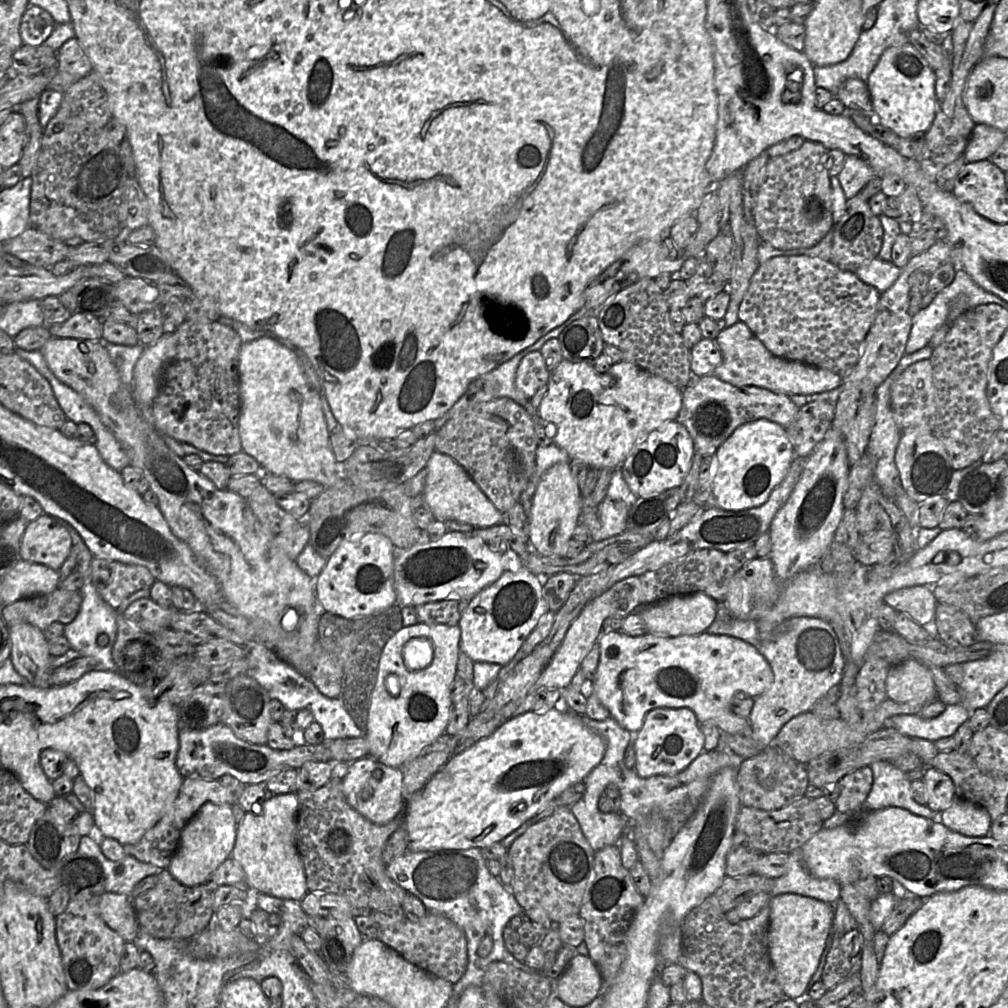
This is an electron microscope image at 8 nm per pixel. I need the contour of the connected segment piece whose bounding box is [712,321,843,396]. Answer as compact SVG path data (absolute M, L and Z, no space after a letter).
M741 321L721 330L716 342L723 359L712 375L737 387L757 386L789 396L834 391L843 384L843 378L830 370L773 355Z

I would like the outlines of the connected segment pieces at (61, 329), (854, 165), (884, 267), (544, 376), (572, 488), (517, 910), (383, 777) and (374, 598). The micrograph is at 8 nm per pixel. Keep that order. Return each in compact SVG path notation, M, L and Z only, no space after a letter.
M80 311L72 314L65 322L49 327L52 337L102 340L102 320Z
M847 155L842 171L838 174L845 196L847 199L858 195L861 190L877 174L862 158L855 155Z
M878 256L854 271L864 283L875 287L880 293L887 291L900 277L901 272L902 268Z
M531 351L519 363L515 386L527 399L531 399L541 386L548 383L550 373L540 351Z
M559 462L547 469L536 484L530 516L529 544L543 556L564 557L574 529L580 523L582 496L569 462Z
M481 849L406 852L394 858L386 866L386 871L396 884L418 897L428 911L446 916L463 930L467 940L468 964L462 978L453 984L452 995L460 998L467 987L481 986L492 962L501 961L525 972L537 972L517 961L504 944L504 928L512 917L522 915L525 910L511 889L490 873Z
M371 757L351 762L342 780L342 789L347 803L367 820L378 825L385 825L403 815L406 799L402 795L402 785L401 768L387 766Z
M365 533L340 543L315 578L316 600L322 611L353 618L366 616L397 605L394 587L394 557L396 547L380 533Z

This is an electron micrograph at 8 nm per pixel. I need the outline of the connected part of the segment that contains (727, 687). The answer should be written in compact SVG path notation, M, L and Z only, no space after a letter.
M619 630L602 632L598 644L599 664L589 689L607 708L610 716L633 734L641 728L649 711L662 707L689 708L700 723L712 722L721 732L734 734L748 726L749 720L733 713L732 701L735 698L757 698L766 693L774 681L772 668L758 647L728 635L703 632L677 637L651 633L629 636Z

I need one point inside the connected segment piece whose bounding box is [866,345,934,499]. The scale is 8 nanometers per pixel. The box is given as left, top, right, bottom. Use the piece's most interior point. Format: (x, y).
(885, 437)

